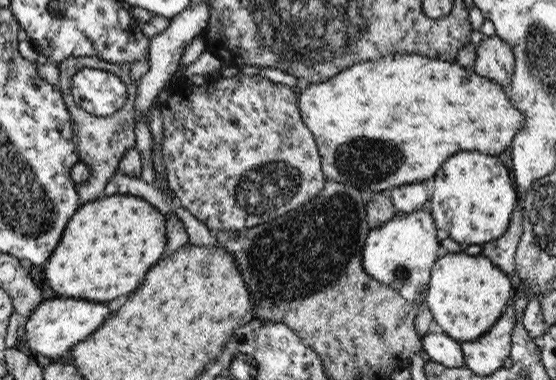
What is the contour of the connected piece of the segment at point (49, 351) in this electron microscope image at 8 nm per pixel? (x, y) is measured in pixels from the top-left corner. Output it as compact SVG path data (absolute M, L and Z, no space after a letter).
M66 297L43 299L26 321L26 343L36 354L50 359L62 357L76 344L83 342L90 334L100 329L100 326L104 325L104 319L112 313L114 311L111 311L108 305L88 300Z

